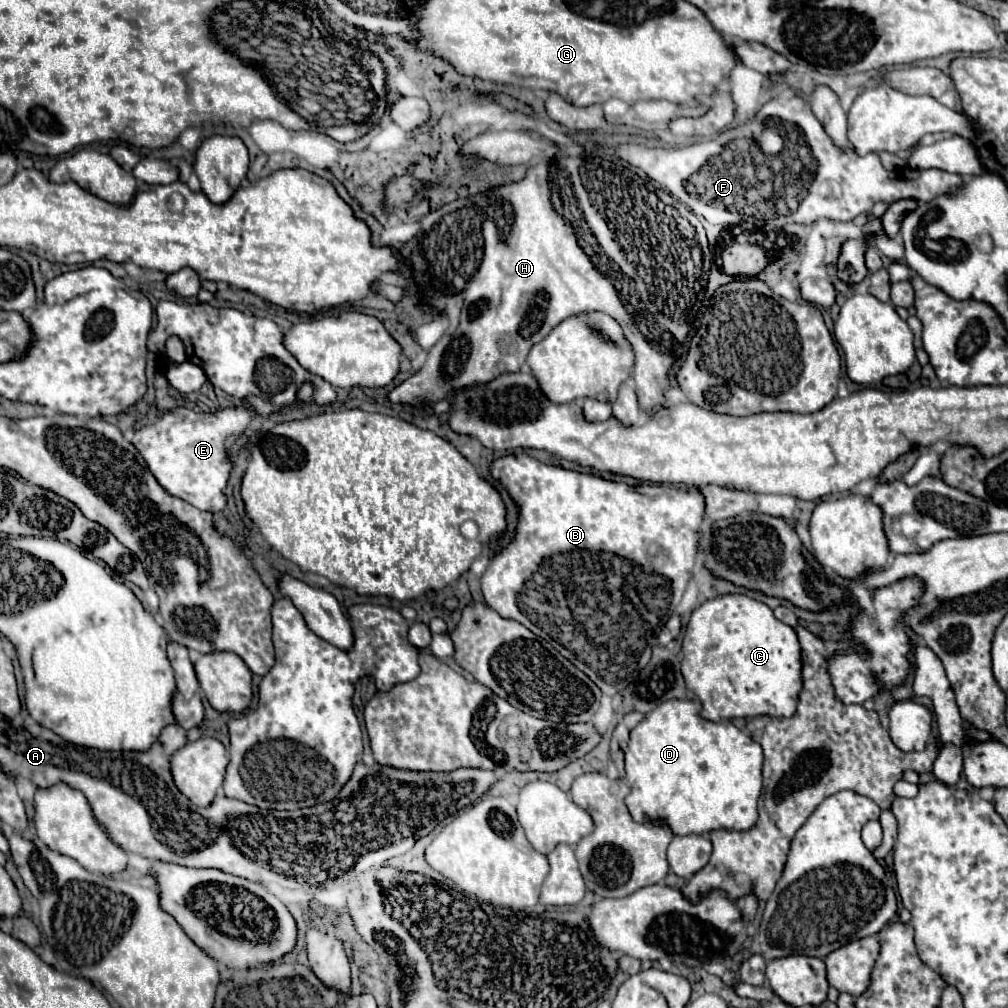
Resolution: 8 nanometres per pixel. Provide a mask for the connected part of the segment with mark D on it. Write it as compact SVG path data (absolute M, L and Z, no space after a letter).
M671 700L659 704L651 714L643 718L633 730L631 730L631 740L629 740L629 750L625 754L625 772L627 780L631 784L631 792L625 798L625 804L629 808L629 814L633 816L635 822L645 822L645 820L663 820L673 834L705 834L711 830L749 830L757 822L757 800L761 794L761 766L763 766L763 750L761 746L743 730L735 728L729 720L725 722L711 722L699 716L701 712L701 702L699 700Z

